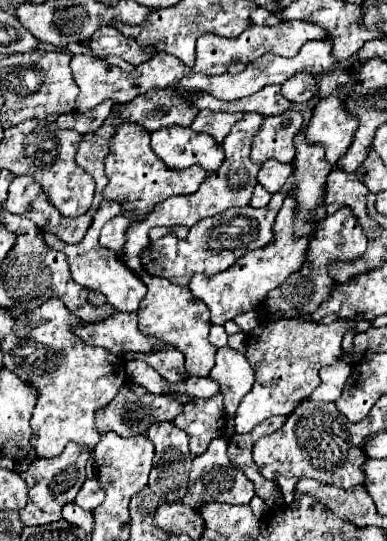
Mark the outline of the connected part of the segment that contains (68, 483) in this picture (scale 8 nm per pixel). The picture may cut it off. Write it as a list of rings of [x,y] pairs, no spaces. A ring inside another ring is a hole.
[[[68,443],[62,455],[52,459],[36,459],[26,473],[20,477],[28,485],[28,503],[24,509],[20,509],[20,519],[24,525],[46,525],[58,521],[62,515],[62,507],[70,501],[74,501],[76,493],[86,481],[86,461],[92,457],[92,451],[86,447],[80,447],[76,443]]]

